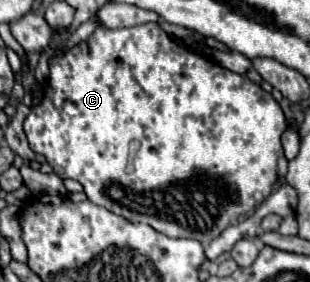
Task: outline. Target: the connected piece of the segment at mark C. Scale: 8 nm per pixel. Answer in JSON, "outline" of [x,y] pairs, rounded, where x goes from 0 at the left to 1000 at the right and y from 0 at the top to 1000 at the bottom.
{"outline":[[[465,82],[439,96],[400,96],[400,103],[348,103],[316,96],[290,138],[284,138],[290,181],[265,188],[258,167],[213,174],[200,195],[181,195],[161,223],[161,280],[142,309],[142,351],[103,379],[90,422],[77,429],[77,465],[97,500],[97,521],[116,543],[135,543],[174,613],[200,635],[226,628],[265,649],[271,684],[284,706],[323,734],[342,734],[348,748],[394,762],[419,784],[452,784],[490,798],[503,819],[542,833],[542,840],[600,840],[632,848],[645,862],[677,862],[697,848],[729,805],[748,798],[755,770],[794,770],[819,748],[826,713],[819,684],[839,677],[852,699],[865,699],[897,642],[890,613],[890,571],[910,550],[910,507],[903,486],[923,465],[923,422],[897,372],[897,358],[858,330],[839,301],[813,294],[794,266],[768,266],[716,238],[710,223],[671,209],[665,195],[645,195],[639,181],[600,167],[587,145],[548,131],[510,82]]]}

